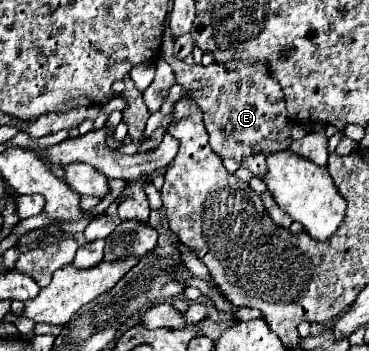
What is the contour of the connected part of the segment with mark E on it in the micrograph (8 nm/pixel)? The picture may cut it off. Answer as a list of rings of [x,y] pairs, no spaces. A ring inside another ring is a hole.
[[[163,37],[160,55],[170,64],[176,74],[176,84],[192,94],[196,104],[204,112],[204,124],[210,134],[210,146],[220,158],[234,158],[240,166],[248,168],[256,176],[266,174],[266,156],[290,148],[290,118],[284,104],[284,92],[270,76],[266,64],[242,64],[230,60],[226,64],[187,65],[174,56],[174,39]]]

